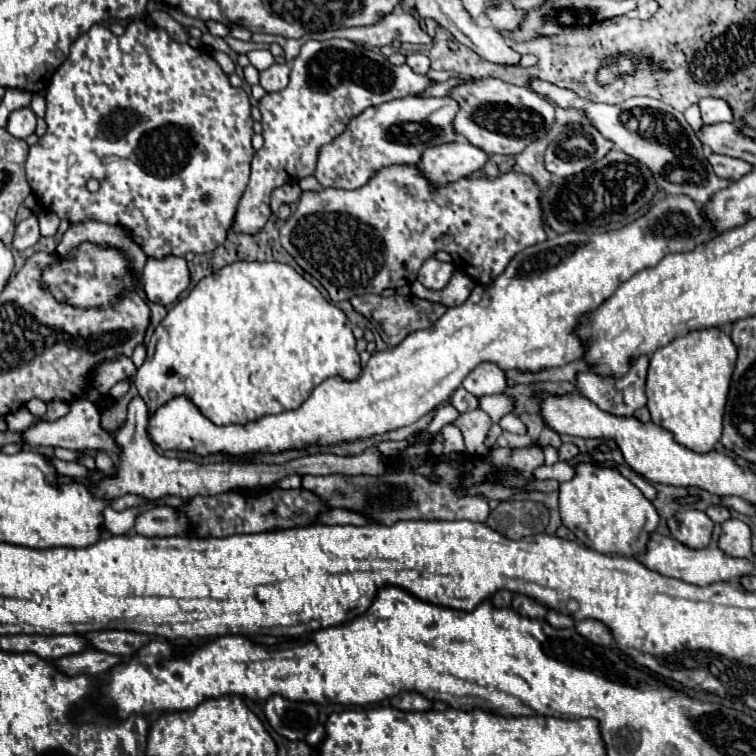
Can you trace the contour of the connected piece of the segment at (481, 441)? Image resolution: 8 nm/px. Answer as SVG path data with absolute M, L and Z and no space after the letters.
M477 408L473 412L465 412L457 418L455 424L461 428L461 432L465 436L465 446L469 450L469 454L485 456L489 452L489 448L485 446L485 438L491 428L491 418L483 410Z

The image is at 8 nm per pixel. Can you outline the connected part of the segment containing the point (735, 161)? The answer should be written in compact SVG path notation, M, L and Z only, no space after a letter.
M709 154L709 164L713 166L715 174L727 180L739 180L741 176L745 176L751 170L751 164L747 164L745 160L739 158L731 158L731 156L721 156L721 154Z

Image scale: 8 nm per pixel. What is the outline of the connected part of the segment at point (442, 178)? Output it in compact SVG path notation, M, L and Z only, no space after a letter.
M463 140L457 144L441 144L441 148L427 148L417 168L433 184L447 184L481 170L487 160L487 152Z

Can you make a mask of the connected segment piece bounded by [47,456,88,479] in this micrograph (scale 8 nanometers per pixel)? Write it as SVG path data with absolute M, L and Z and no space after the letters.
M47 456L47 458L51 460L51 464L53 464L61 474L65 474L66 476L71 476L76 479L81 479L82 477L87 476L88 469L77 462L65 462L54 456Z

